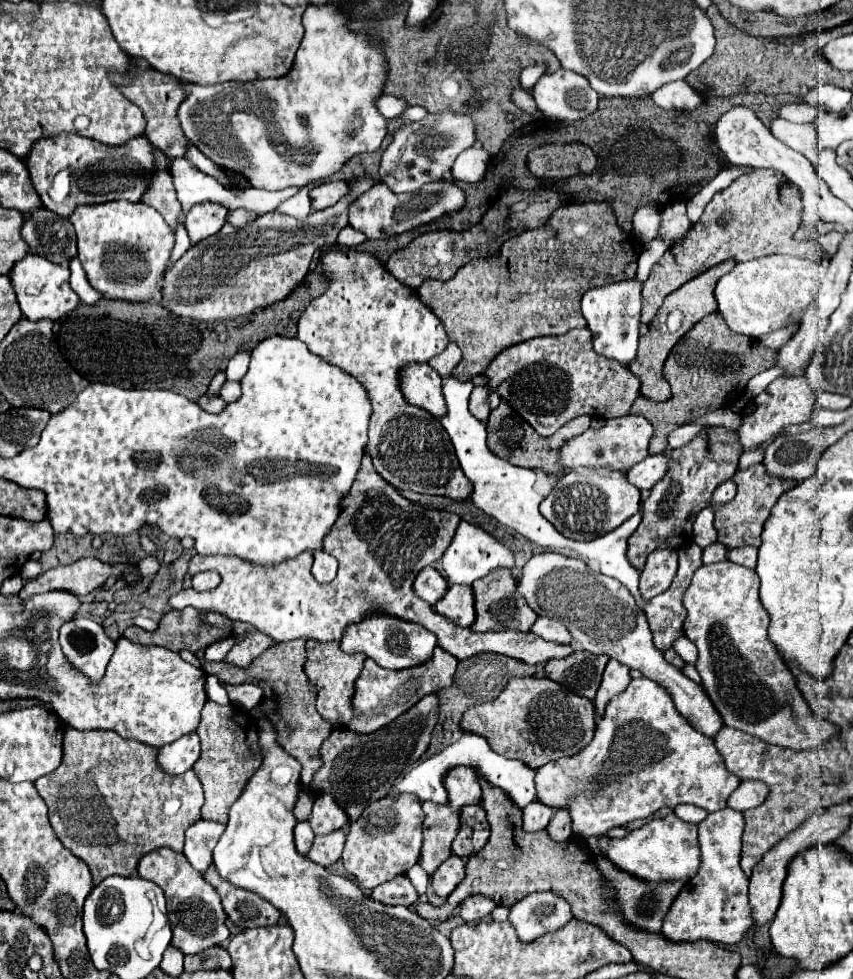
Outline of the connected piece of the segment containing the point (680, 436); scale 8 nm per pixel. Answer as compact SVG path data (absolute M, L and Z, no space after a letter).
M683 425L683 429L675 429L673 433L669 433L669 447L677 449L687 445L695 435L707 431L707 429L715 429L715 425Z

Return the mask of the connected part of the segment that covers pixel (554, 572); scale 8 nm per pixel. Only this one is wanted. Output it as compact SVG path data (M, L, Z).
M539 553L525 563L521 577L517 579L515 593L523 595L527 605L537 615L551 617L563 623L581 649L595 655L613 657L631 669L639 669L647 679L667 689L677 711L699 733L715 737L715 733L723 727L723 719L719 717L719 711L711 705L705 689L685 677L677 667L669 665L663 659L663 653L655 649L645 613L637 607L629 591L613 577L591 571L581 559L571 559L561 553Z

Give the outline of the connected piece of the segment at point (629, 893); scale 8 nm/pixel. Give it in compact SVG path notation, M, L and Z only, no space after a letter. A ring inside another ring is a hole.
M605 855L595 859L597 869L603 873L605 879L611 881L613 889L615 889L615 897L617 903L625 915L625 919L641 929L649 929L649 931L659 931L663 925L665 915L669 913L669 907L673 905L675 897L679 895L679 891L685 887L683 881L639 881L639 877L621 871L611 859L607 859Z

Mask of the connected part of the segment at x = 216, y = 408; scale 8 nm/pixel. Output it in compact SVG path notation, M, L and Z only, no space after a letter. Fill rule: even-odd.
M206 393L198 399L198 405L209 413L220 413L227 403L221 397L209 397Z

